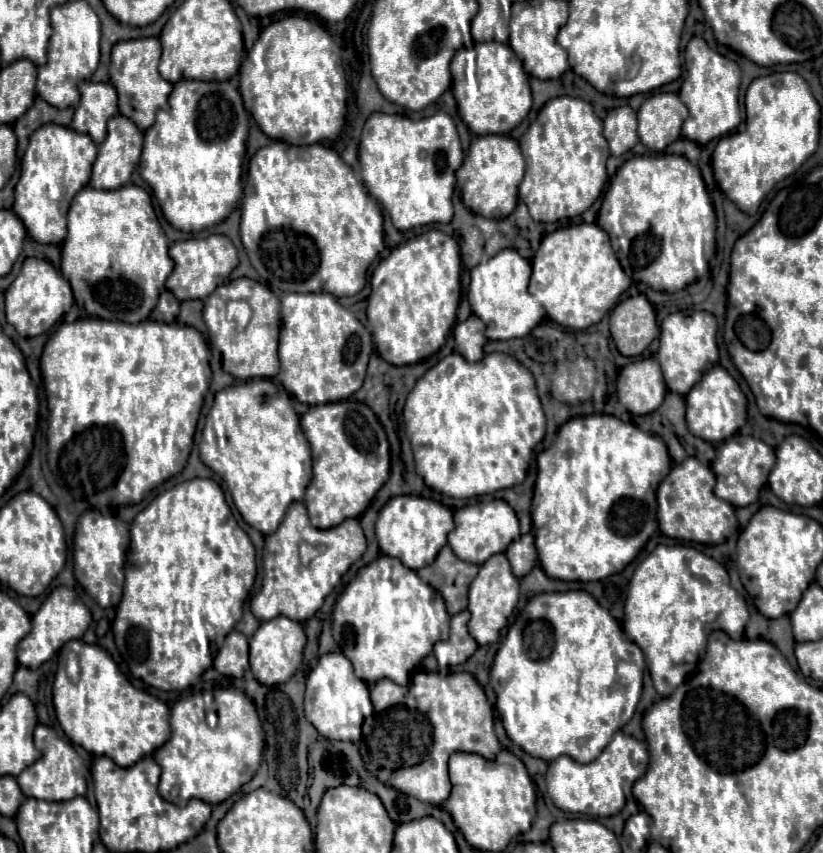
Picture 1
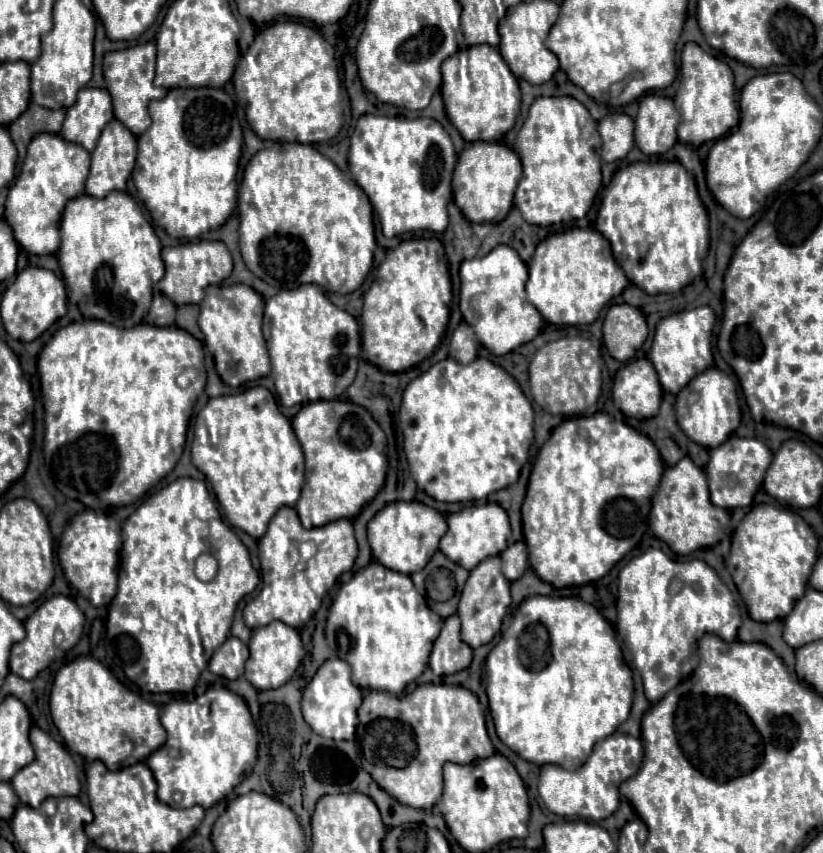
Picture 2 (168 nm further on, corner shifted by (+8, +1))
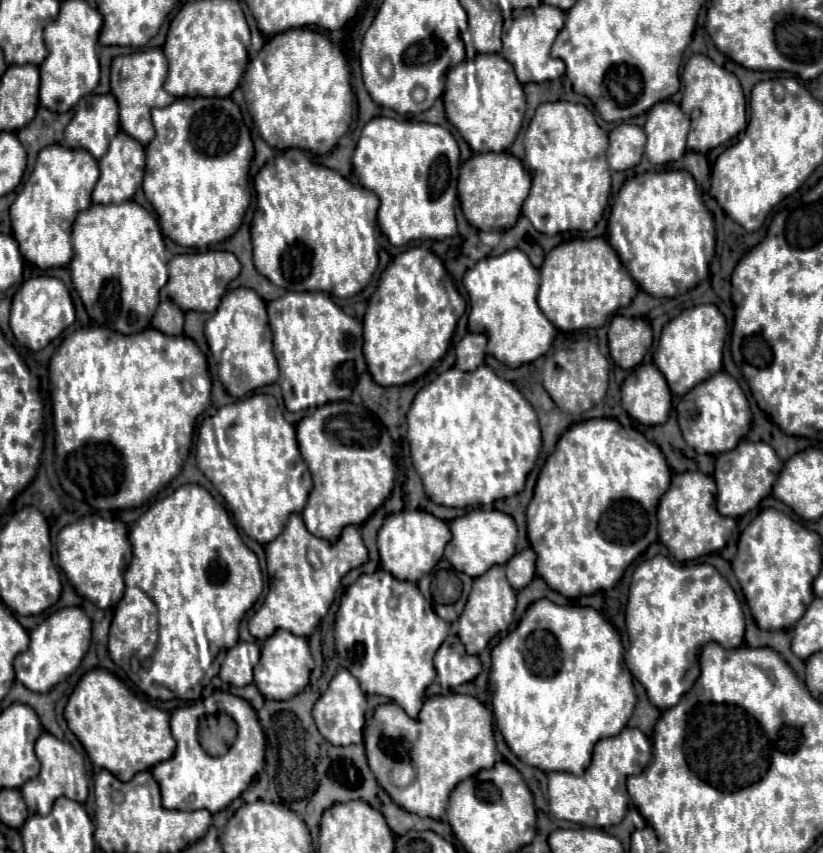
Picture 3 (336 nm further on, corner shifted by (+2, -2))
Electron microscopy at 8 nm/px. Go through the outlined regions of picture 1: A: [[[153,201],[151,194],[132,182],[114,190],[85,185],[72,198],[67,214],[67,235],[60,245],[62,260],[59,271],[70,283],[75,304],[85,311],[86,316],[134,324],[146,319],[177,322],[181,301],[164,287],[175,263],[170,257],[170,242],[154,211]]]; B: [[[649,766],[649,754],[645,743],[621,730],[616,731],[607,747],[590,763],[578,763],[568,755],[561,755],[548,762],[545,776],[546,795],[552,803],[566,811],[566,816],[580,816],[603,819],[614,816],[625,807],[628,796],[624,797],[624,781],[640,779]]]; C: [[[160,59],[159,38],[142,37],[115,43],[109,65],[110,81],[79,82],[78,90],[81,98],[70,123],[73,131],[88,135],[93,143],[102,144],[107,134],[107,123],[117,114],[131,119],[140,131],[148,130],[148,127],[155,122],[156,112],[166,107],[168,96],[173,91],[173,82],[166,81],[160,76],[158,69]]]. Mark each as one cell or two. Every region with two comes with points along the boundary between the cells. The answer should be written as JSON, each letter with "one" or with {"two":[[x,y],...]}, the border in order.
{"A":{"two":[[163,286],[158,293],[156,303],[148,316],[149,318]]},"B":"one","C":{"two":[[108,82],[116,91],[119,113]]}}

